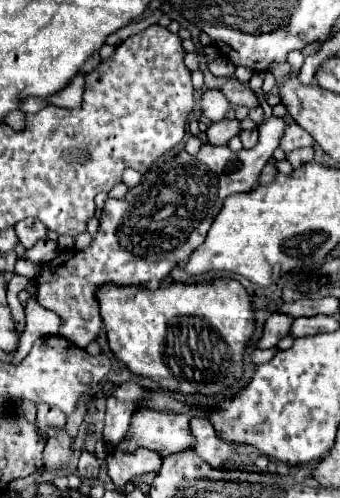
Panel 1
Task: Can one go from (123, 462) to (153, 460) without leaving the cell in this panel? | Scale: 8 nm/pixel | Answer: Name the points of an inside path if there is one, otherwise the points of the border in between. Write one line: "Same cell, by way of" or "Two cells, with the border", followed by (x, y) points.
Same cell, by way of (138, 462)

